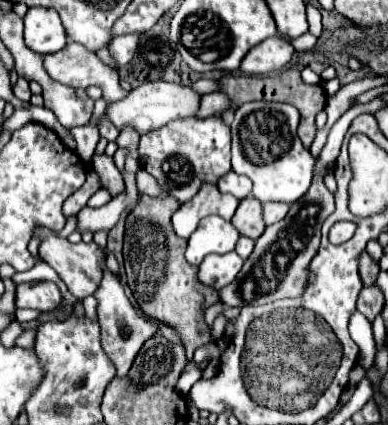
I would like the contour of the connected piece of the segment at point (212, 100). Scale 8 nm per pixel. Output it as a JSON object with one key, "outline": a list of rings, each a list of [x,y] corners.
{"outline":[[[209,93],[201,97],[201,105],[199,111],[195,113],[195,117],[209,117],[209,115],[219,115],[229,107],[229,99],[225,97],[225,93]]]}

